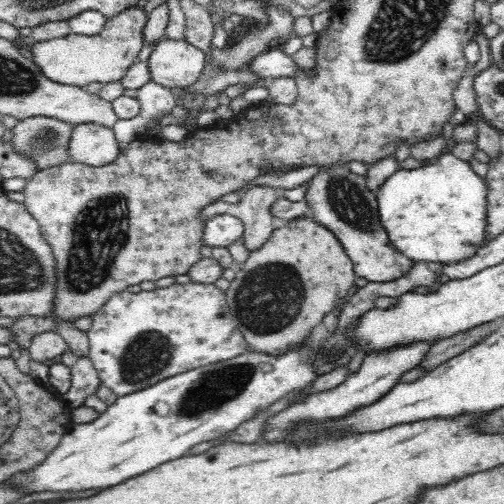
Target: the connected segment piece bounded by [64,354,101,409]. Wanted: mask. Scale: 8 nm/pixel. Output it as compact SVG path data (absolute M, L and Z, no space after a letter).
M88 354L78 357L70 370L72 384L70 390L64 394L64 400L68 400L69 406L74 409L77 406L82 406L87 396L96 393L101 383Z

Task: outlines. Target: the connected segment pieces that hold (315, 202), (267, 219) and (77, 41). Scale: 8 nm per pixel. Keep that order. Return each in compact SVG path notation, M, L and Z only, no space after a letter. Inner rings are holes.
M346 165L330 166L302 185L306 187L304 200L310 220L336 236L350 257L357 276L363 276L369 282L388 282L410 270L412 260L396 248L390 248L388 234L380 226L376 192L368 188L364 176L354 174Z
M252 185L241 194L241 201L236 204L221 200L209 202L202 210L202 217L204 221L219 214L239 218L244 225L244 243L254 251L262 247L274 232L270 208L279 198L276 187Z
M130 7L119 15L107 19L100 34L86 36L70 33L62 38L35 42L29 49L34 65L53 83L85 88L92 82L113 83L119 81L136 63L143 47L142 30L147 23L144 9Z

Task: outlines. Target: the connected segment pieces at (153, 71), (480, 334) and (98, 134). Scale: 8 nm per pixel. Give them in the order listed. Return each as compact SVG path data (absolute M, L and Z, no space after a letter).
M165 38L154 44L147 60L151 80L166 88L186 88L204 68L204 53L182 40Z
M484 322L484 324L478 324L478 326L468 328L464 332L458 332L454 336L445 337L445 339L438 341L431 348L431 351L428 351L426 358L420 365L432 370L439 364L454 358L457 354L472 348L493 332L492 324L490 322Z
M100 124L76 125L70 147L67 148L71 163L83 163L92 167L114 164L125 149L118 143L113 129Z

